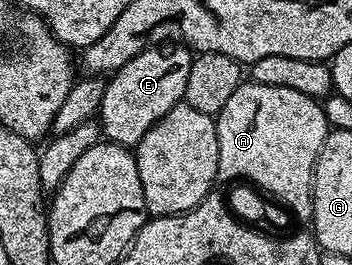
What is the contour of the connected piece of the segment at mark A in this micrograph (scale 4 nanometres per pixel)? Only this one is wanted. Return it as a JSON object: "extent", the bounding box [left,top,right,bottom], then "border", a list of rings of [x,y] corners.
{"extent":[216,81,327,220],"border":[[[243,81],[216,117],[218,179],[245,181],[269,193],[296,218],[313,220],[314,166],[327,134],[326,114],[319,100],[296,93],[296,89]]]}

